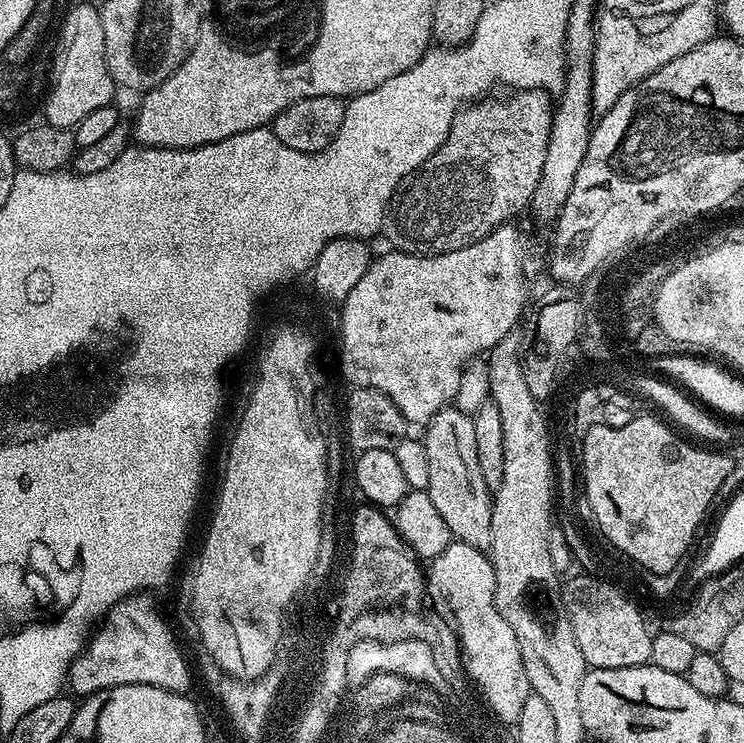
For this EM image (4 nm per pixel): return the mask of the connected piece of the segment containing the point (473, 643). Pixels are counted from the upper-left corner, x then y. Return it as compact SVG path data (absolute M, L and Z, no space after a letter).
M453 542L442 550L442 554L438 554L438 558L430 561L430 568L431 583L436 583L441 594L448 599L448 608L452 611L450 620L468 679L484 688L491 715L505 726L515 725L530 689L526 666L522 666L522 653L518 650L518 638L514 638L510 622L498 614L498 606L494 602L494 566L487 551Z

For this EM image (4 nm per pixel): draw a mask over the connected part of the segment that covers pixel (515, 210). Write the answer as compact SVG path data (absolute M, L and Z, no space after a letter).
M543 88L516 90L505 96L508 96L505 100L485 98L461 108L456 113L454 122L450 126L450 134L446 134L442 146L438 146L438 150L421 168L417 168L415 172L411 173L410 179L403 185L399 195L395 197L394 203L386 216L384 230L385 233L388 232L388 240L392 243L389 245L393 249L401 252L414 252L417 256L437 256L438 254L446 254L450 250L462 250L462 246L470 246L474 242L486 238L486 234L490 234L494 229L499 228L501 224L509 223L513 218L516 218L512 216L518 215L523 208L527 209L531 205L534 190L538 190L538 178L542 178L542 162L546 162L546 146L552 129L554 100Z

